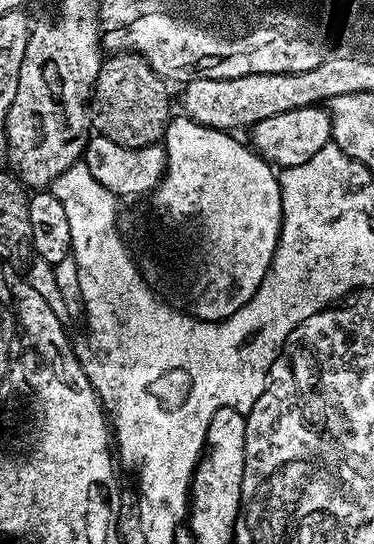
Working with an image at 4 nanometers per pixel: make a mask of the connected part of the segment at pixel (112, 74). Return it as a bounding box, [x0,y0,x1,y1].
[89,53,169,147]

